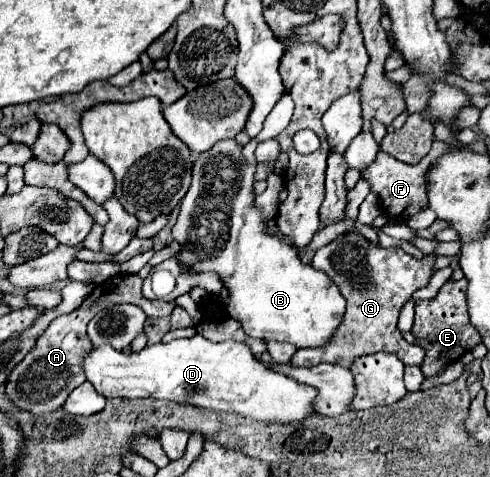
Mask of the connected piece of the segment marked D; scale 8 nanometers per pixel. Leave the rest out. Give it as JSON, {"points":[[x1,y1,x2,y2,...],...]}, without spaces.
{"points":[[196,335,192,339,176,339,170,343,146,345,138,353,134,353,134,351,124,353,124,351,112,349,110,345,102,345,102,347,94,347,88,353,88,357,84,357,82,369,84,369,86,379,104,397,170,399,170,401,178,401,178,403,206,407,212,411,234,411,234,413,240,413,240,415,256,419,256,421,276,421,276,423,302,421,304,417,314,415,310,401,314,401,316,389,310,389,308,385,300,385,286,375,270,371,250,353,248,345,236,343,236,341,214,343,214,341,204,339,202,335]]}

